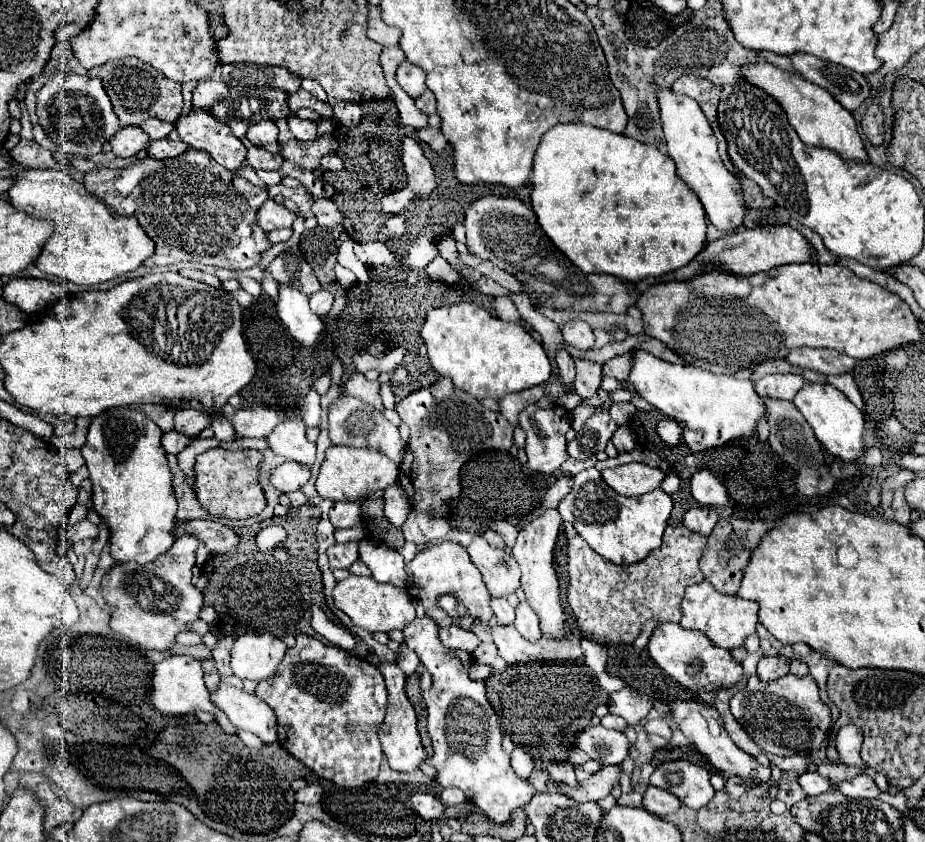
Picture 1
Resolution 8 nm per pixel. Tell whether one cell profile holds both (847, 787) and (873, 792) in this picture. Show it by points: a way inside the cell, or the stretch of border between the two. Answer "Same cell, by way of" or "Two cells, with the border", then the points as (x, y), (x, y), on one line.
Same cell, by way of (871, 792)

